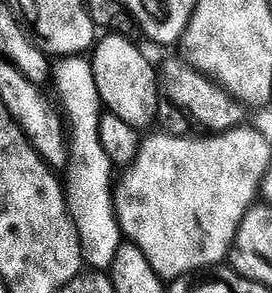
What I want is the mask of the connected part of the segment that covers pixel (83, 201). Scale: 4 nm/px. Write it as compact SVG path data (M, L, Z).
M86 56L60 57L53 65L53 82L63 105L67 108L69 118L69 133L73 138L73 157L79 166L75 169L75 178L67 189L67 207L79 238L83 243L85 261L92 270L107 271L115 262L115 256L125 238L119 227L119 219L115 216L113 200L113 166L109 155L105 155L105 147L101 147L99 134L99 118L105 110L103 101L99 98L97 83L93 79L93 67Z

